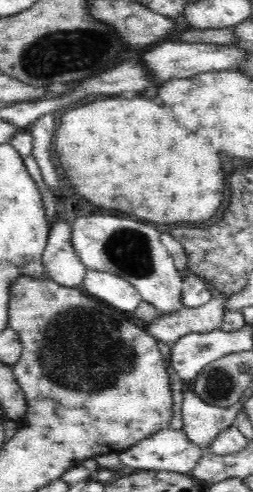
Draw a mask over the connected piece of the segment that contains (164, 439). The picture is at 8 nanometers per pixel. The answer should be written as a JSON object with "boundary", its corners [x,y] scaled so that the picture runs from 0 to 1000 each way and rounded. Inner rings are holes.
{"boundary":[[[668,868],[652,870],[652,874],[636,874],[636,878],[613,878],[613,882],[597,882],[597,886],[549,898],[534,898],[534,902],[502,911],[502,915],[470,919],[466,927],[478,939],[486,939],[514,957],[557,953],[755,963],[806,921],[802,913],[787,913],[787,904],[755,900],[755,894],[747,894],[739,880],[731,880],[723,872],[692,874]]]}

